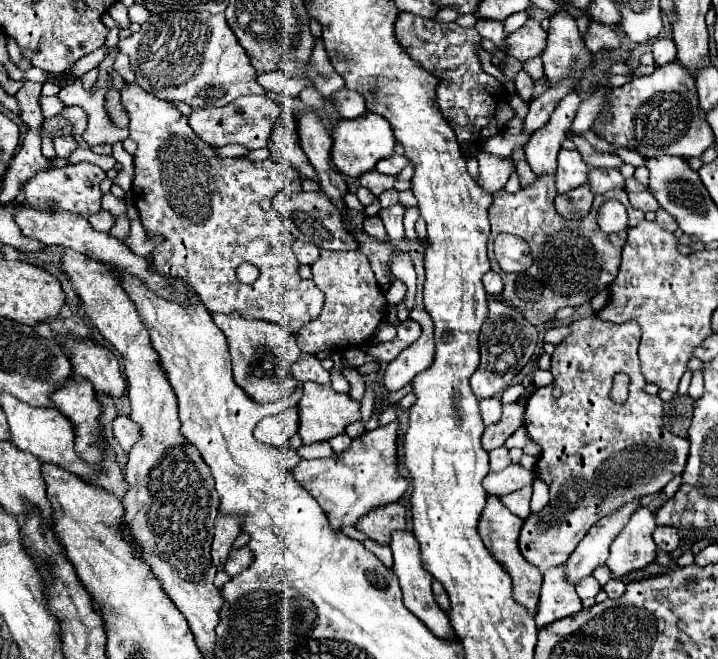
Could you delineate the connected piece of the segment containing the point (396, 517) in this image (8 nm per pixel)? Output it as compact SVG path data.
M391 502L387 506L377 506L375 510L367 512L355 524L361 532L365 532L371 540L379 544L389 544L391 532L395 528L405 528L405 506L401 502Z

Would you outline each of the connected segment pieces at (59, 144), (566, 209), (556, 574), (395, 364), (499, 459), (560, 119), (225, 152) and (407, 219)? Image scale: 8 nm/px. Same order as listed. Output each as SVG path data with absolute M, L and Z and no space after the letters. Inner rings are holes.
M55 136L53 144L55 144L55 152L59 158L67 158L77 148L77 142L73 136Z
M583 184L579 188L573 188L567 194L559 194L555 198L555 208L563 218L569 220L579 220L585 218L591 210L593 204L593 192L589 188L589 184Z
M561 564L561 566L549 568L543 580L541 600L539 600L539 608L535 616L537 628L543 628L549 622L575 614L579 610L581 610L581 600L575 592L575 586L567 582L565 566Z
M411 310L411 318L417 320L423 328L423 334L419 340L415 340L411 346L407 346L393 362L389 362L383 380L385 388L389 392L395 392L403 388L409 380L415 378L415 374L427 370L431 364L431 358L435 356L435 342L433 342L433 326L431 316L425 314L425 310Z
M505 446L497 448L497 450L491 450L489 452L489 458L491 458L491 470L503 470L511 464L511 456L509 456L509 450Z
M575 88L567 98L559 102L555 112L551 114L551 120L531 136L529 144L525 146L525 160L529 162L535 176L555 174L561 142L571 130L571 122L581 102L583 102L583 92Z
M227 144L227 146L223 146L223 148L217 148L217 154L221 156L221 158L225 158L225 156L235 156L235 158L239 158L239 156L245 156L249 150L245 150L243 146L239 146L239 144Z
M417 207L406 208L404 219L403 219L406 238L411 240L418 238L418 235L415 231L415 223L419 216L420 216L420 213Z

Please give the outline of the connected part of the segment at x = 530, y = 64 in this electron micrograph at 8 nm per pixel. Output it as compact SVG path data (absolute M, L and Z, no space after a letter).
M541 57L533 58L523 64L523 70L534 80L541 80L544 77L543 62Z

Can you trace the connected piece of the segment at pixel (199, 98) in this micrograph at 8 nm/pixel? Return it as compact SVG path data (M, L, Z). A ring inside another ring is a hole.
M153 14L135 34L119 42L119 50L129 54L139 86L167 102L181 100L191 108L205 108L225 106L247 94L265 94L265 88L257 84L257 74L245 48L237 42L223 14Z

